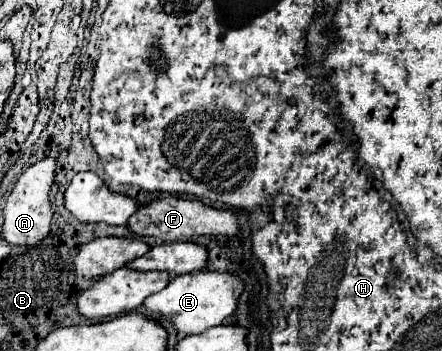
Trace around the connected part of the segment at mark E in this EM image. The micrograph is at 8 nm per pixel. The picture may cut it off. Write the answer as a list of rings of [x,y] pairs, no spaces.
[[[196,271],[170,279],[170,283],[162,291],[146,297],[144,307],[152,313],[160,313],[162,317],[170,319],[178,335],[194,335],[228,319],[236,309],[236,299],[240,293],[242,281],[238,277],[216,271]]]

